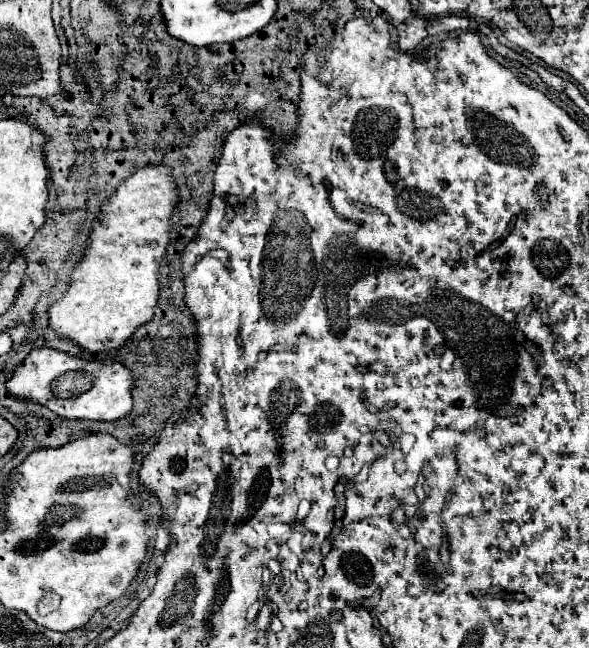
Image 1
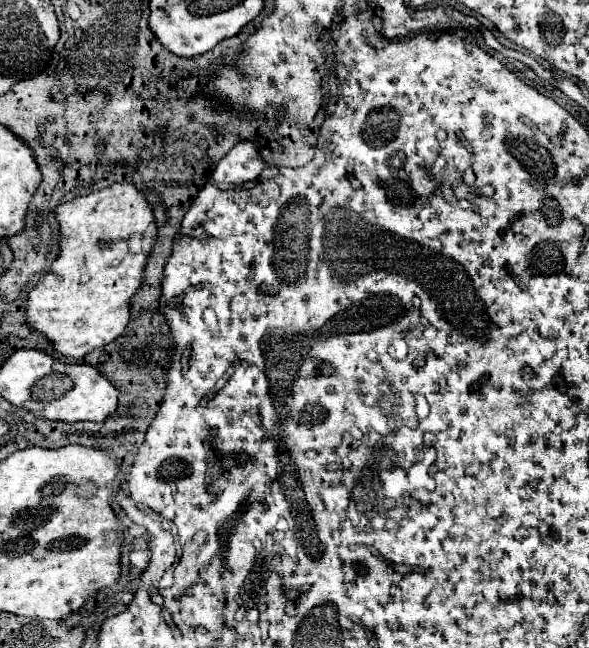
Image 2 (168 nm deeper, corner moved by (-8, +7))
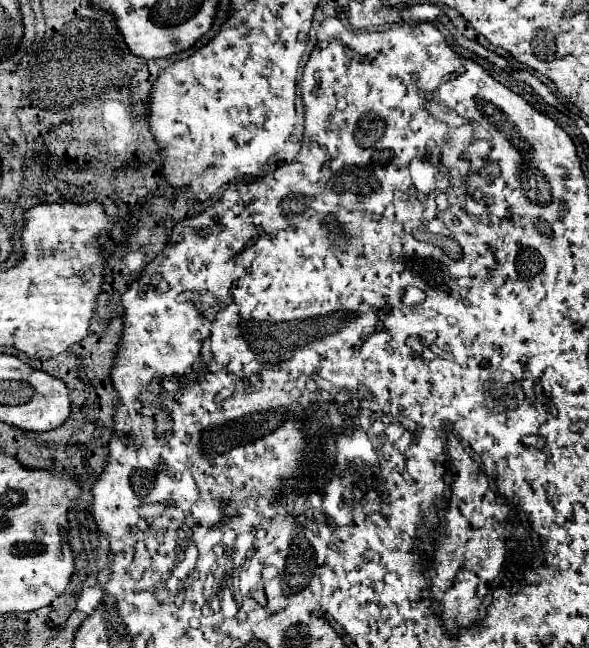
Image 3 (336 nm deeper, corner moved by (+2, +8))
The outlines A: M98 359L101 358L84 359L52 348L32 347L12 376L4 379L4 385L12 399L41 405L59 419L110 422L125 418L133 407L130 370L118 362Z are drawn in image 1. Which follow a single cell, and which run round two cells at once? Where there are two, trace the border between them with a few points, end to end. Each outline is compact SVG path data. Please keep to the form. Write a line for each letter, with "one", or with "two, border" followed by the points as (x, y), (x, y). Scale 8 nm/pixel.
A: one

